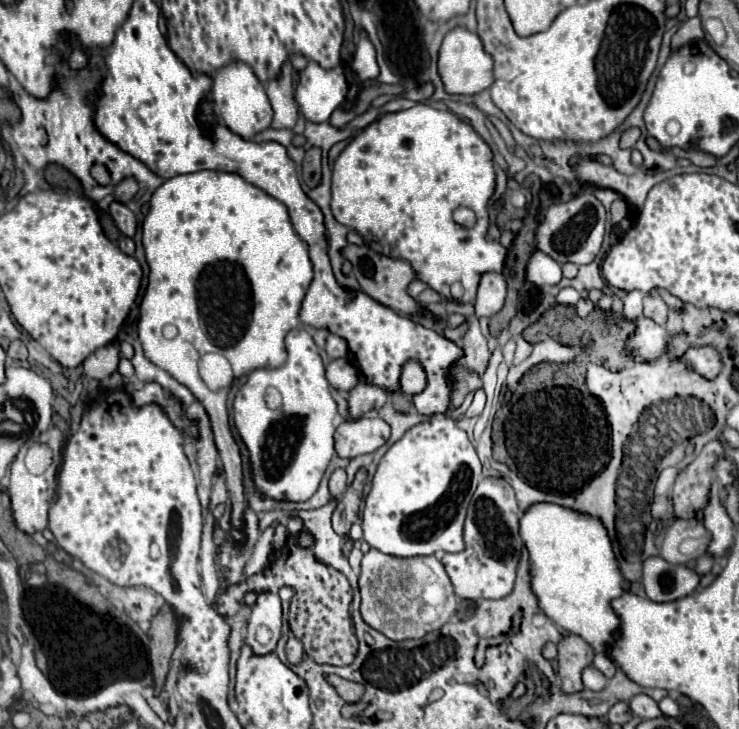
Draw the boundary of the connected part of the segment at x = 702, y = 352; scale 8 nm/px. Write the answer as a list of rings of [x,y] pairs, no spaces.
[[[690,346],[682,360],[686,362],[686,366],[690,370],[694,370],[696,374],[700,374],[702,378],[706,380],[714,380],[720,370],[722,370],[722,360],[720,360],[720,354],[714,346]]]

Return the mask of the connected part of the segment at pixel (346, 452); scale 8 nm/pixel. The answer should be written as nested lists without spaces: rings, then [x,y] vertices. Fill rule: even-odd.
[[[360,416],[356,420],[344,420],[334,434],[336,454],[350,460],[352,456],[368,454],[380,448],[390,438],[390,426],[382,418]]]

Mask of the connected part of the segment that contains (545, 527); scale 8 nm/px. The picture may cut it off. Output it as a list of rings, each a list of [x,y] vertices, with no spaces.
[[[534,504],[520,518],[520,536],[530,552],[532,590],[544,614],[582,636],[596,652],[604,652],[620,626],[610,600],[622,594],[622,574],[602,522],[570,508]]]

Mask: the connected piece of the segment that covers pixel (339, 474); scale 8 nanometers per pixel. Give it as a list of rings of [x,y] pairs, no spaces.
[[[344,470],[332,472],[332,476],[330,476],[330,494],[332,494],[334,500],[338,500],[338,498],[344,494],[346,486],[348,486],[348,482],[346,482],[346,472],[344,472]]]

